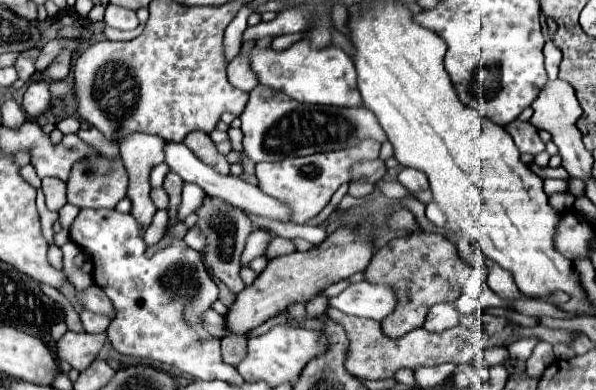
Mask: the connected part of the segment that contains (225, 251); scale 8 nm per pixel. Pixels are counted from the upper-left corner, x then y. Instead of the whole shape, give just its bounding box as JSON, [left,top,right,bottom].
[196,197,254,295]

